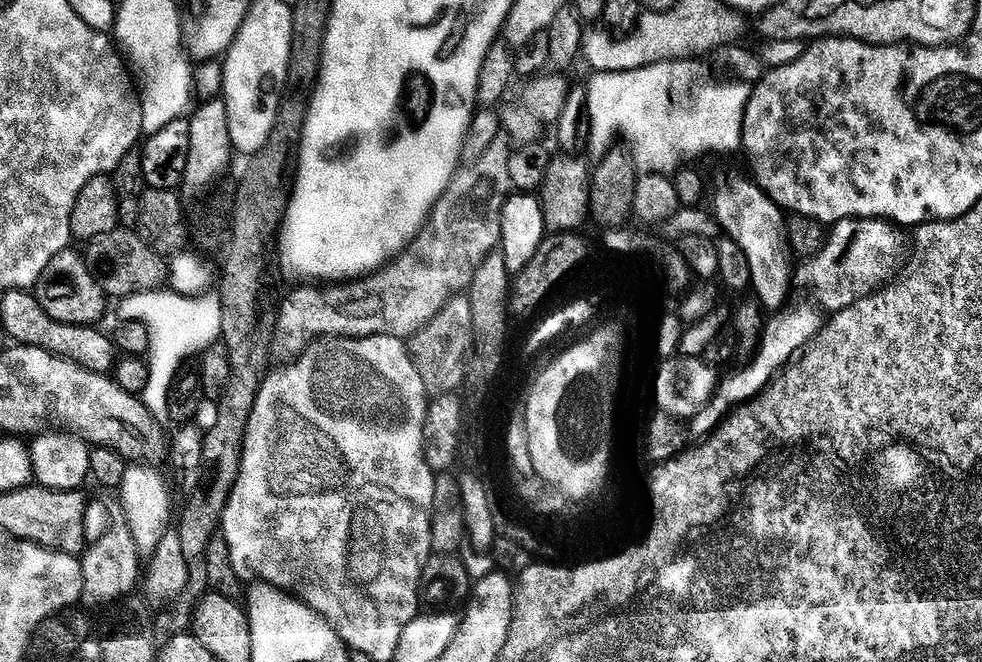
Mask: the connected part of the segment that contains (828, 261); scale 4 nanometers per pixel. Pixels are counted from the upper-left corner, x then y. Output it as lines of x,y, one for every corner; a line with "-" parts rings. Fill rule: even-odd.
842,220
831,229
832,237
828,236
826,243
830,245
830,254
826,258
826,250
821,247
804,265
797,267
794,272
794,288
802,295
809,296
816,304
821,304
824,308
829,308
829,313
842,312
846,308
853,308
858,301
865,296
872,295
873,292
880,291
897,275
896,263
900,260
900,240
896,237
897,229
887,220
-
846,250
856,250
860,258
884,258
884,266
838,266
838,256
842,260
842,254

